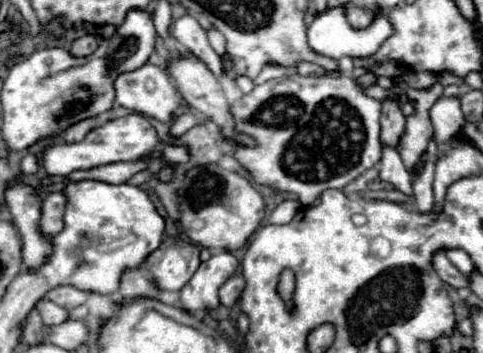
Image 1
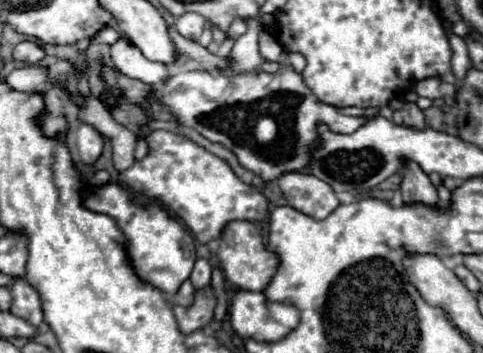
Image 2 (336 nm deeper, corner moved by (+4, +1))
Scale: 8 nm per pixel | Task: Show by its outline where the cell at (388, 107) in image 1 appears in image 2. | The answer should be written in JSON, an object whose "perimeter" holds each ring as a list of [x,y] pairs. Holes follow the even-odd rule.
{"perimeter":[[[406,162],[402,176],[404,180],[400,188],[402,188],[404,204],[424,204],[432,208],[438,206],[438,190],[430,182],[428,174],[420,170],[420,166],[416,166],[414,162]]]}

